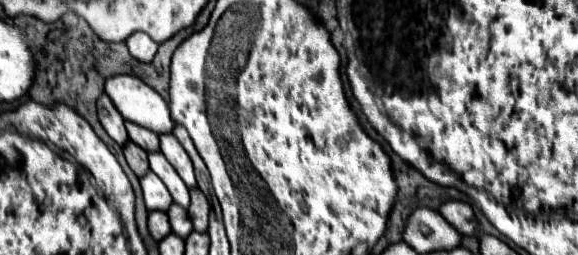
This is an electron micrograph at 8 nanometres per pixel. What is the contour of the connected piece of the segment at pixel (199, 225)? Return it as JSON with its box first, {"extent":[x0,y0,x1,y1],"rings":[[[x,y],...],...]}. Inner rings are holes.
{"extent":[189,188,209,232],"rings":[[[193,188],[191,194],[191,206],[189,206],[189,216],[193,220],[193,228],[197,232],[207,232],[207,218],[209,218],[209,202],[205,198],[205,194],[199,188]]]}

